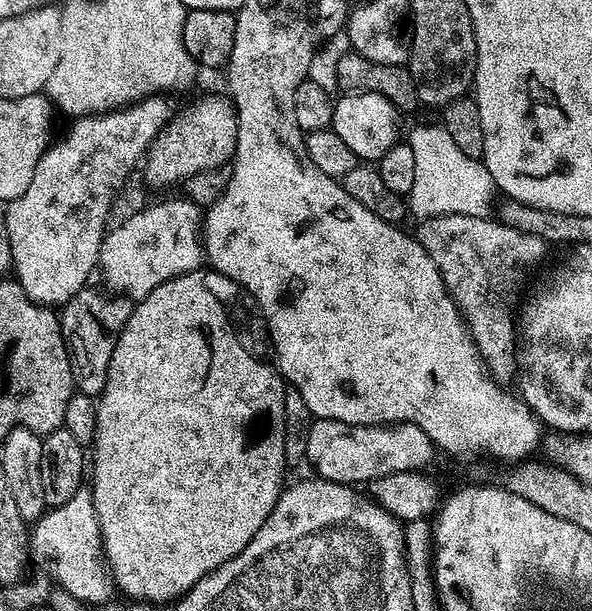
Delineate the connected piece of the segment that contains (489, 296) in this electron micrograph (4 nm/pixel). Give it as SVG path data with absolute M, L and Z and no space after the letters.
M432 217L418 224L417 238L419 244L433 257L433 265L441 273L447 291L463 314L463 320L471 334L471 340L483 358L488 371L500 381L514 380L517 375L517 308L521 303L519 290L527 279L527 274L543 259L549 250L549 244L539 236L518 232L509 225L500 223L495 217L485 219L468 219Z

